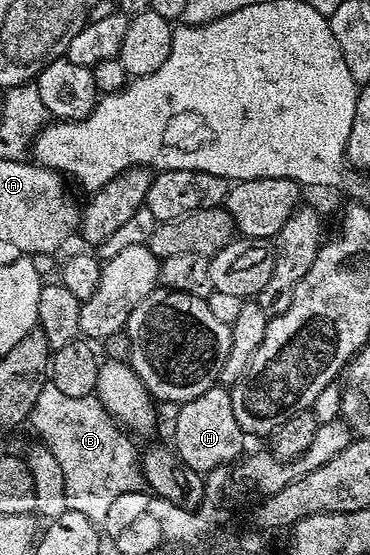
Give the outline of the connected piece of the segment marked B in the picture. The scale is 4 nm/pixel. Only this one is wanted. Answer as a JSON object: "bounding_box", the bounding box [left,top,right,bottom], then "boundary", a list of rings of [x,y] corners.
{"bounding_box":[29,379,146,523],"boundary":[[[49,379],[32,409],[29,425],[43,439],[42,444],[56,456],[65,474],[68,509],[80,512],[93,522],[102,523],[118,496],[125,491],[146,488],[138,450],[135,451],[129,441],[130,436],[111,419],[96,394],[68,396]]]}

